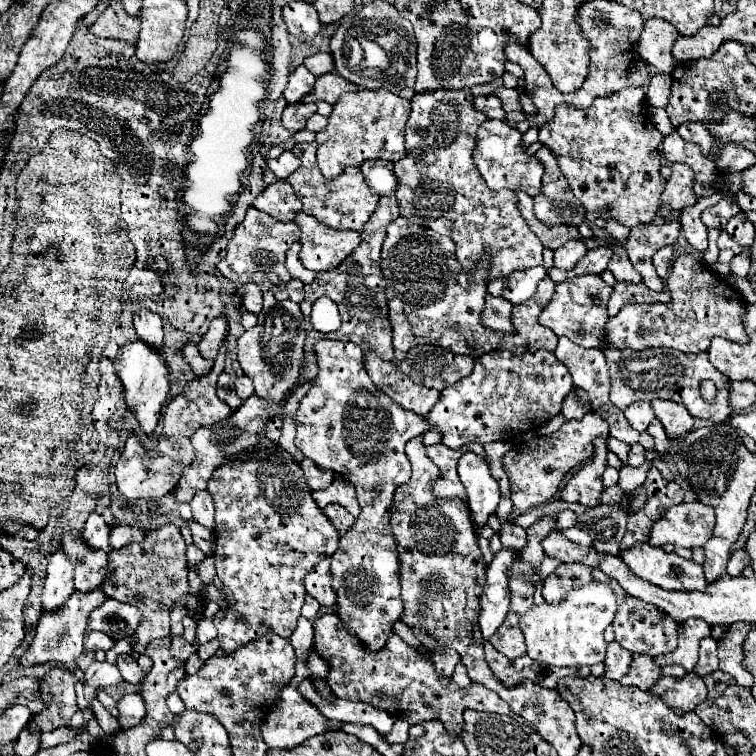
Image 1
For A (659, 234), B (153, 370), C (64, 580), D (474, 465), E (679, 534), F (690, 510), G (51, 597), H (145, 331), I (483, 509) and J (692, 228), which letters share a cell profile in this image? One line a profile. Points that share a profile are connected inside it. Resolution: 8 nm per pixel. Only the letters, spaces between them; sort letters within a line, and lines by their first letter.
A
B
C G
D I
E F
H
J

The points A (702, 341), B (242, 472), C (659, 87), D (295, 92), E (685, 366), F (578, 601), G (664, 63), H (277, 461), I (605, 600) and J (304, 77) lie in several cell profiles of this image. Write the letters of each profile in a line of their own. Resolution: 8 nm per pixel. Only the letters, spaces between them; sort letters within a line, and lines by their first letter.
A
B H
C
D J
E
F I
G

